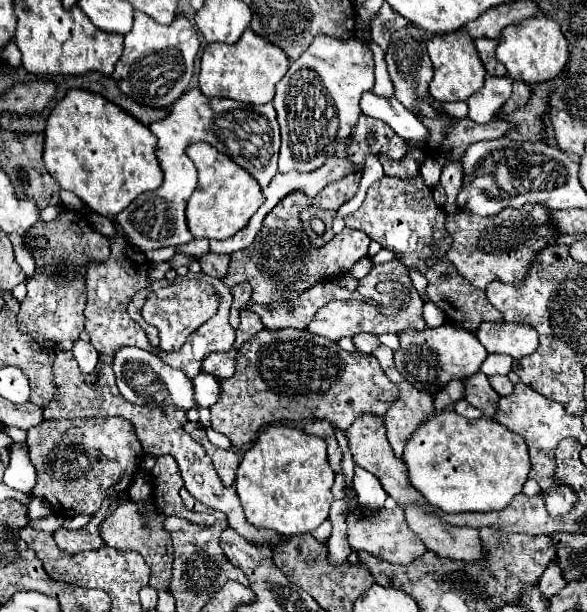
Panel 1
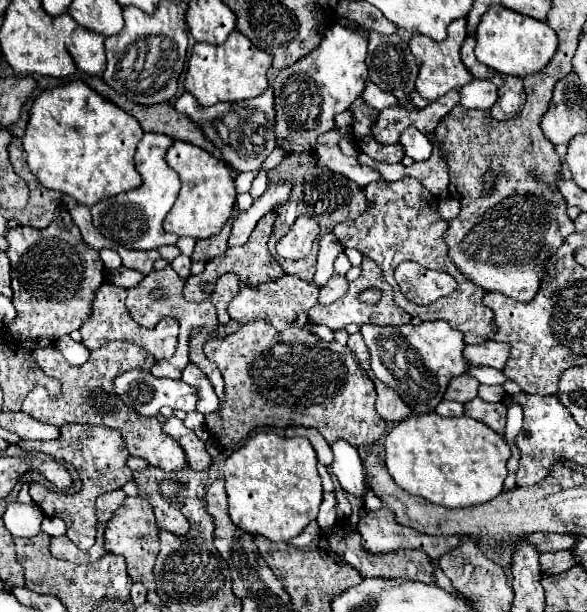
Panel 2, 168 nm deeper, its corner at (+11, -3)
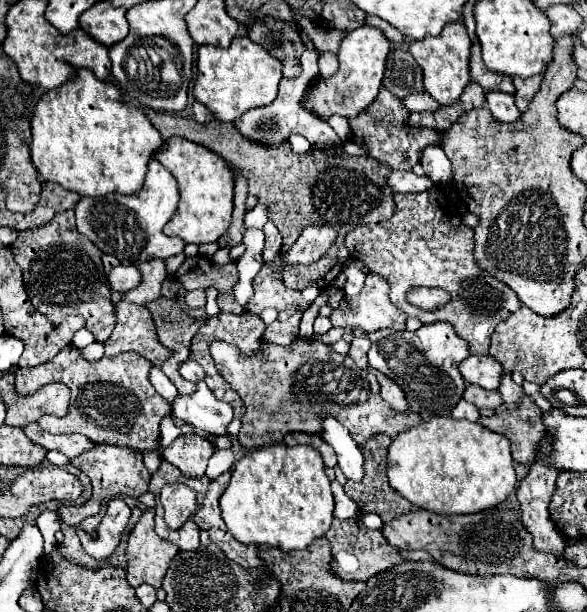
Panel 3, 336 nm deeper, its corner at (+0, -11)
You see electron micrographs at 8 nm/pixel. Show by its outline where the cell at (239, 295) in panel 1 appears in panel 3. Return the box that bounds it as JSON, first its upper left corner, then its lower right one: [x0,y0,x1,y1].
[177,256,243,314]

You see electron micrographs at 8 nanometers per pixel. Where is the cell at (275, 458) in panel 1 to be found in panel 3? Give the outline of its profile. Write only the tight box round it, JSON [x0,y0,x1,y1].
[221,444,333,550]

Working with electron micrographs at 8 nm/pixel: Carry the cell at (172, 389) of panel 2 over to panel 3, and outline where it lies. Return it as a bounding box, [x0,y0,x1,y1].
[173,380,233,434]

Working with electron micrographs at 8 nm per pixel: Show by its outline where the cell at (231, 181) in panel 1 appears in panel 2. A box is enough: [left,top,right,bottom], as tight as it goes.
[164,140,236,238]

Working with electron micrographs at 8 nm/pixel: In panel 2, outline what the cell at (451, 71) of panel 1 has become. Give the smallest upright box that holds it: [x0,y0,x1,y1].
[410,18,472,102]

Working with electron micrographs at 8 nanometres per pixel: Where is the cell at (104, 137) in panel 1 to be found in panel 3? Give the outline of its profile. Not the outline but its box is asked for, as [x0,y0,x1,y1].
[31,68,163,196]

